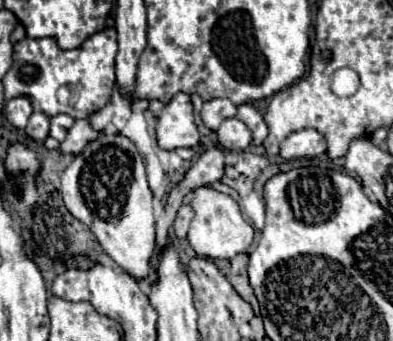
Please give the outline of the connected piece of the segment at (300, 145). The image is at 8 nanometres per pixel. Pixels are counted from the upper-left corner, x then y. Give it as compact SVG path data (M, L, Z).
M306 128L300 132L292 132L280 146L280 156L284 160L292 160L292 158L306 158L306 156L318 156L322 152L326 152L328 144L326 138L314 130L314 128Z

